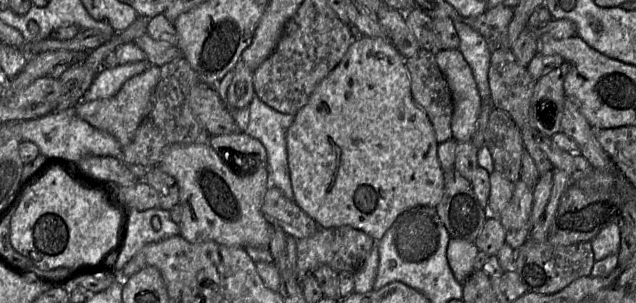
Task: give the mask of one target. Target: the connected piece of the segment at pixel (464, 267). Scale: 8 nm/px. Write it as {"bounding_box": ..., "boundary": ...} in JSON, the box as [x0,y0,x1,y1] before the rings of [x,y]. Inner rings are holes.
{"bounding_box":[446,239,479,283],"boundary":[[[450,239],[446,257],[455,279],[464,283],[474,272],[474,261],[479,249],[474,242]]]}

